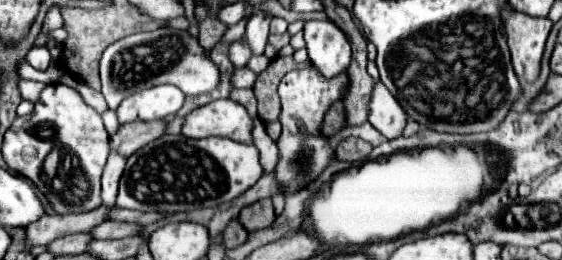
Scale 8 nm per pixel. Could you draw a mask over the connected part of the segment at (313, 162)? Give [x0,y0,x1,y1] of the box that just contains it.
[276,66,348,190]

